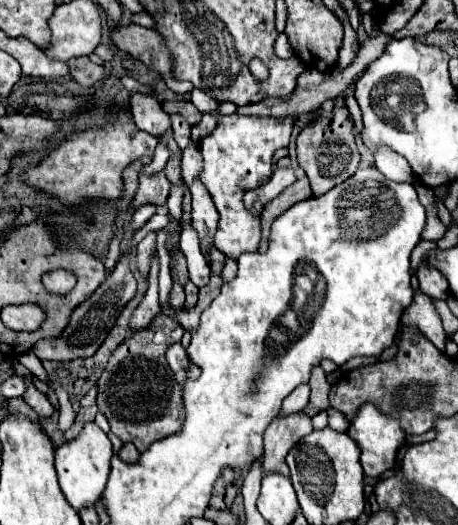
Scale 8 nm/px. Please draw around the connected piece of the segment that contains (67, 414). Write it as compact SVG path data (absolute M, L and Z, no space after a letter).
M54 381L52 384L59 401L59 429L62 432L67 431L74 423L76 413L72 409L67 391L60 383Z

